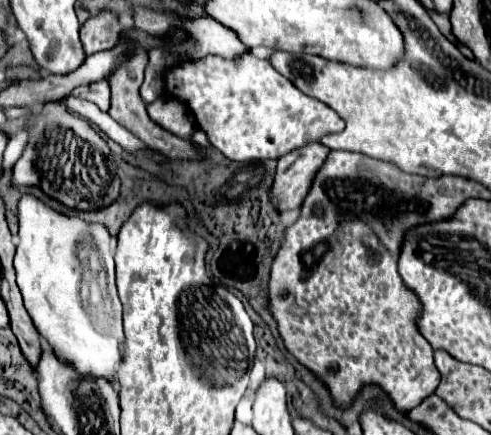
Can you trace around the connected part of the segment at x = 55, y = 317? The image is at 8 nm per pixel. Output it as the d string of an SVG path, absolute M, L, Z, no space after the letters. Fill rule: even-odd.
M31 193L19 199L17 219L17 285L37 331L55 349L57 357L71 363L81 375L115 381L123 325L115 287L113 237L107 227L87 223L81 217L67 217Z

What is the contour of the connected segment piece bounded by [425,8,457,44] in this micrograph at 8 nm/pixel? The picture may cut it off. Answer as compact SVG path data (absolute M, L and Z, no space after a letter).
M425 8L425 10L428 12L430 17L434 21L434 23L438 26L441 33L443 33L443 35L445 35L445 37L447 37L447 39L449 39L449 41L451 41L452 43L455 44L457 39L451 31L452 28L451 28L451 24L450 24L450 20L449 20L449 14L437 13L435 11L428 10L426 8Z

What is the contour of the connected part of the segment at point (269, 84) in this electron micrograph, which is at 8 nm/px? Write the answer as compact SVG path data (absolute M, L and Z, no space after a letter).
M247 53L247 57L239 57L239 61L223 61L221 57L205 57L203 61L179 65L179 69L173 69L167 75L165 91L173 93L179 101L187 103L199 127L207 133L209 143L233 161L279 159L285 153L297 147L303 147L305 143L319 141L327 133L341 131L345 125L343 119L329 105L325 105L323 101L315 97L307 97L287 77L277 73L269 61L257 59L251 53Z

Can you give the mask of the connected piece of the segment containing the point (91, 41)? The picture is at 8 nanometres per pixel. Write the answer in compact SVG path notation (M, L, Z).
M103 11L101 15L91 17L87 21L87 29L83 27L79 31L79 37L81 37L81 43L83 43L83 51L87 55L91 55L95 51L103 51L103 49L115 45L121 39L123 31L125 29L117 23L117 15Z

